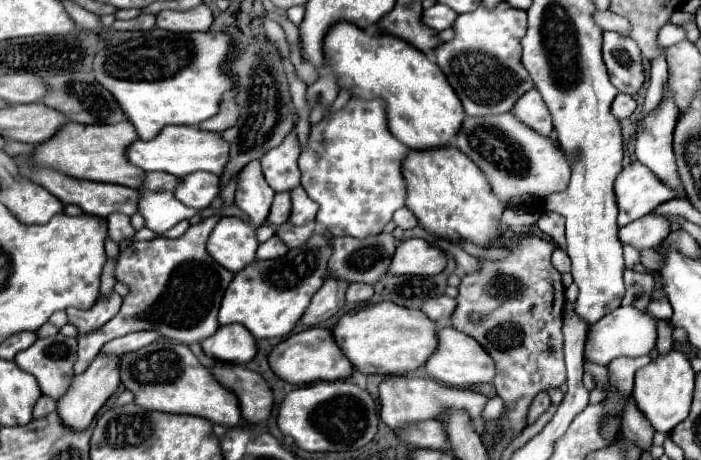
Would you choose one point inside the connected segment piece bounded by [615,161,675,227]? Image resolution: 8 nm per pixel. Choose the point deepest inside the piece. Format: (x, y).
(638, 192)

